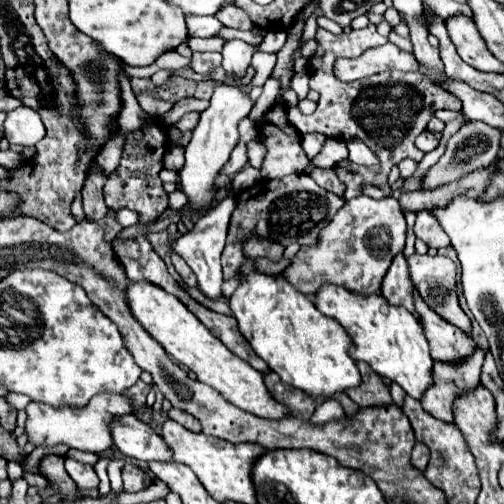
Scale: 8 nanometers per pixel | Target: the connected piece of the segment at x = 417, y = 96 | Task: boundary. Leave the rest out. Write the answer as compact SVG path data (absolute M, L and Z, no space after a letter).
M369 24L363 30L351 30L349 34L331 34L327 30L317 30L319 48L315 56L309 60L309 76L311 76L311 90L317 90L321 94L321 100L317 104L317 110L311 116L301 114L299 110L289 110L291 124L301 132L319 132L327 138L359 138L363 140L379 158L381 174L371 174L363 166L355 166L349 160L339 164L341 168L347 168L345 172L339 172L337 176L345 182L345 198L355 198L361 194L363 180L371 180L375 186L385 188L387 176L395 164L399 164L403 158L413 158L415 162L421 162L423 152L415 148L415 138L427 128L427 122L433 118L435 110L461 110L459 100L451 96L449 92L443 92L443 88L435 86L427 76L419 72L387 72L393 74L391 80L355 80L355 82L341 82L333 74L333 64L337 58L355 58L361 56L371 46L381 46L388 42L388 38L381 36L375 28L375 24Z

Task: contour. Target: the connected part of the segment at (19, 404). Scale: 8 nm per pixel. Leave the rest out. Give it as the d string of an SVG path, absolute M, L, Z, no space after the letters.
M9 394L9 396L5 396L7 398L7 402L11 404L11 406L15 406L17 410L19 410L19 416L23 416L25 414L25 406L31 402L27 396L23 396L23 394Z

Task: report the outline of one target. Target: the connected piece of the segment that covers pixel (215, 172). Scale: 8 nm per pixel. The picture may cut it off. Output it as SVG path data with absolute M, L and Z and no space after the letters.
M221 84L215 88L211 96L211 106L201 114L201 120L197 128L193 130L193 138L185 148L185 166L181 168L181 184L183 192L189 196L189 208L201 210L207 208L215 196L213 182L219 176L219 170L227 164L229 154L239 144L239 132L237 124L239 120L247 118L253 108L253 102L249 98L249 92L241 90L241 86L235 84Z

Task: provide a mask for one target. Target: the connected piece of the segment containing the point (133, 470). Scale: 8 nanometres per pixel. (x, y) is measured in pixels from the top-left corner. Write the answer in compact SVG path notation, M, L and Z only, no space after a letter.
M127 462L123 468L123 484L125 484L125 492L139 492L143 488L147 488L153 482L153 478L141 470L139 466Z

